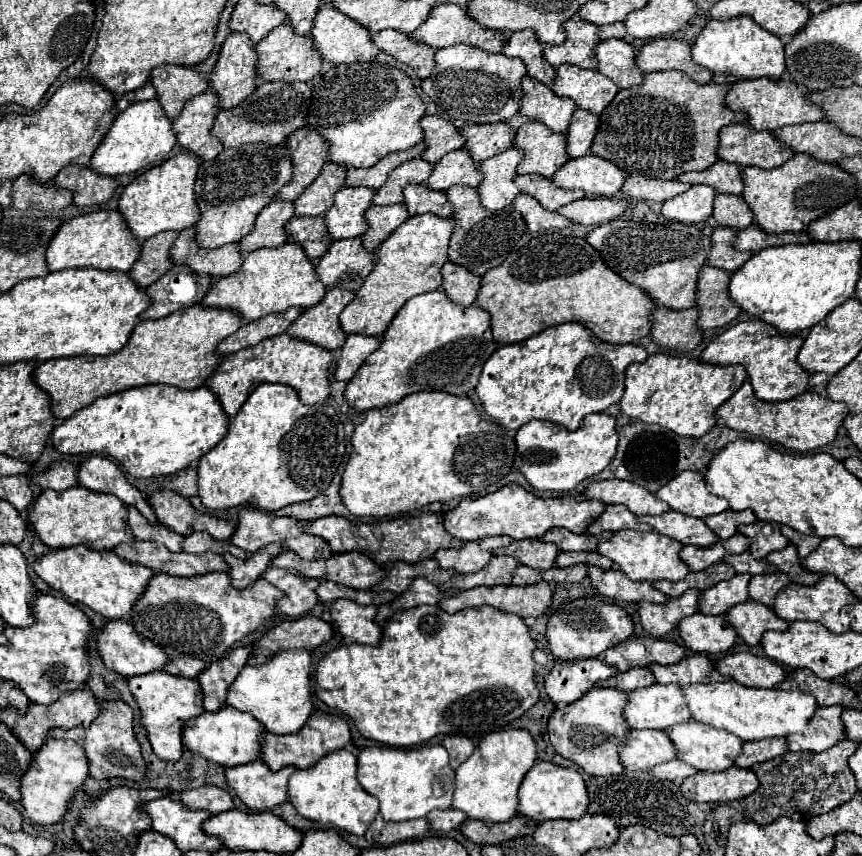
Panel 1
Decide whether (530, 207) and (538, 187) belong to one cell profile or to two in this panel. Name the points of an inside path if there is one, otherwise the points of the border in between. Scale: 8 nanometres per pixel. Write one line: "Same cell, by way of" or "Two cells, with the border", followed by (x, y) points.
Two cells, with the border (521, 193), (526, 193), (536, 198), (536, 200), (538, 200), (538, 202), (540, 202), (540, 204), (544, 208), (546, 208), (546, 210), (558, 211)

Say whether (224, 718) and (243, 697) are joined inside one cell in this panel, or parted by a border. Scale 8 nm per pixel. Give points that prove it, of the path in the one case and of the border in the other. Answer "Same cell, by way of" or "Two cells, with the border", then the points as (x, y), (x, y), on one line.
Two cells, with the border (226, 703), (240, 712), (254, 716), (265, 728), (265, 731)

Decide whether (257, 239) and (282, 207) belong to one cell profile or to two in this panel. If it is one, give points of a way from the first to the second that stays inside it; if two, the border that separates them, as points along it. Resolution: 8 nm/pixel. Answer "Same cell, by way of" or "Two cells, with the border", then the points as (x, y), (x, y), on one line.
Same cell, by way of (275, 224)

